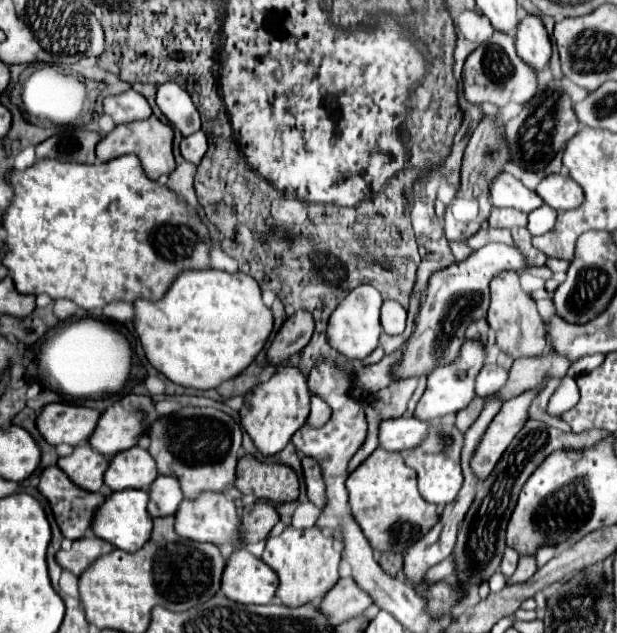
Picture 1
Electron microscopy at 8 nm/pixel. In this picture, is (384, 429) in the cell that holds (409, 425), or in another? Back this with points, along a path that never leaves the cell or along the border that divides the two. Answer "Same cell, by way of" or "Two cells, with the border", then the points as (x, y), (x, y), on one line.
Same cell, by way of (396, 428)

